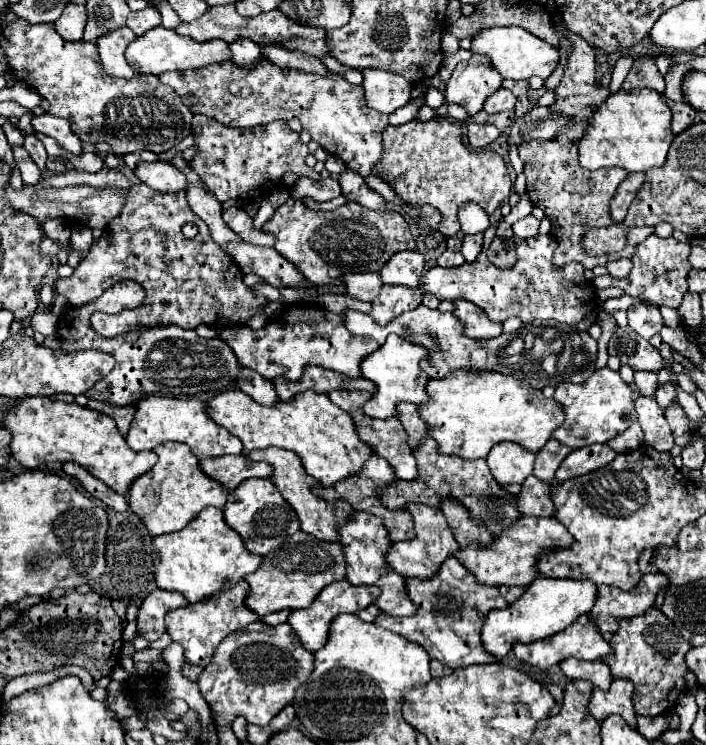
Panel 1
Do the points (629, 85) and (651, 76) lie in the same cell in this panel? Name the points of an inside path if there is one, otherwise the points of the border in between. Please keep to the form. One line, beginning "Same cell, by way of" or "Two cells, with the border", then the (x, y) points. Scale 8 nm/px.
Same cell, by way of (640, 83)

